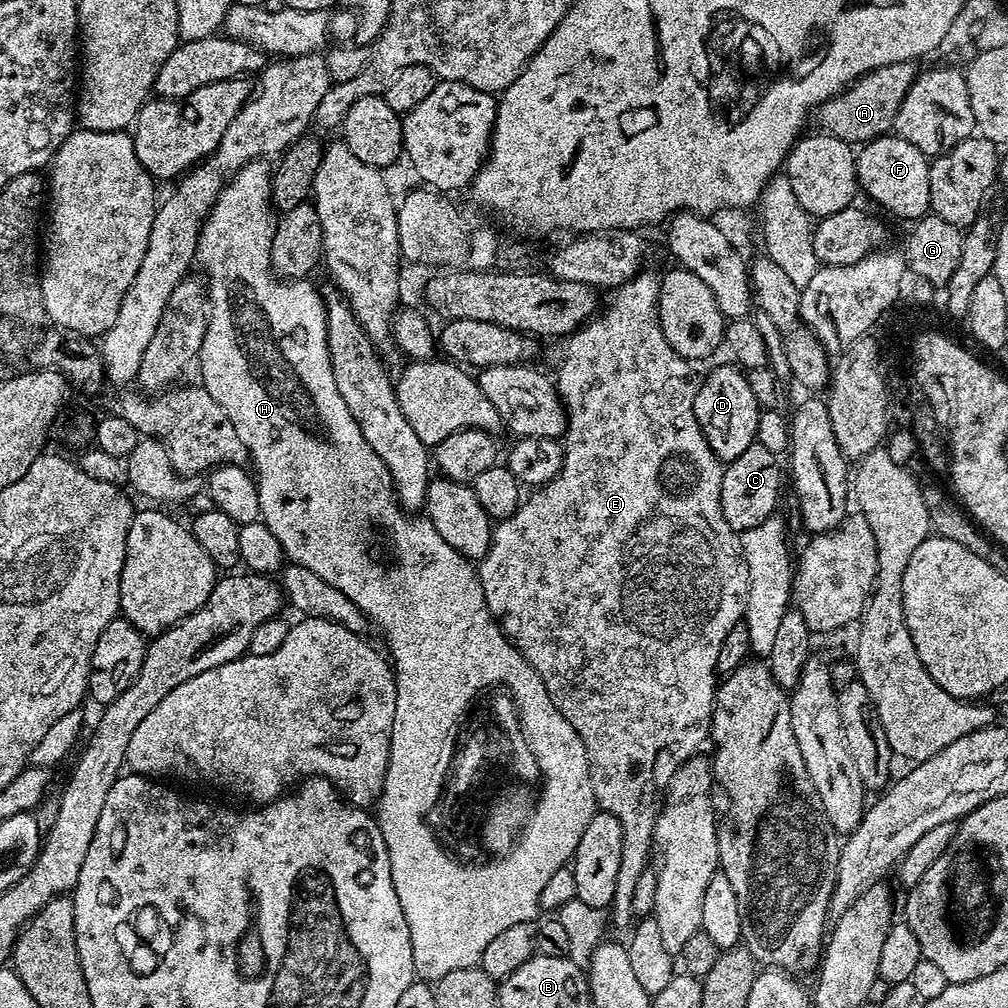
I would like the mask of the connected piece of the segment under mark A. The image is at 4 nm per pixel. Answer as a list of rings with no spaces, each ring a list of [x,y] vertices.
[[[914,60],[894,62],[878,70],[868,72],[863,78],[851,85],[843,94],[833,96],[827,104],[820,105],[818,117],[827,135],[845,140],[853,146],[863,146],[870,140],[889,135],[893,131],[898,110],[918,75],[918,64]]]

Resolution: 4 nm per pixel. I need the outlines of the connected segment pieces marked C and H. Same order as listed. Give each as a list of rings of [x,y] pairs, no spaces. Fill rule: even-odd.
[[[754,443],[738,458],[727,461],[722,474],[722,514],[732,529],[744,533],[754,526],[765,522],[776,511],[780,500],[780,463],[781,461],[766,446]]]
[[[263,159],[252,160],[246,166],[242,166],[225,183],[216,200],[216,205],[208,211],[208,217],[204,219],[204,225],[200,228],[200,237],[196,246],[195,263],[200,264],[202,271],[208,275],[206,279],[207,314],[208,328],[205,330],[205,340],[202,342],[198,355],[200,364],[200,376],[202,387],[208,391],[210,398],[226,410],[230,422],[234,422],[234,430],[238,430],[238,438],[246,446],[250,457],[251,467],[254,469],[254,479],[258,490],[258,502],[260,503],[260,519],[278,538],[285,557],[291,563],[306,566],[306,570],[314,570],[318,578],[330,582],[346,598],[350,598],[358,606],[358,610],[368,617],[373,625],[384,628],[384,640],[388,643],[387,655],[396,674],[396,705],[394,706],[394,726],[392,727],[392,741],[390,742],[390,754],[388,755],[388,769],[382,786],[382,794],[378,801],[380,816],[378,823],[382,830],[382,838],[386,842],[386,850],[390,854],[390,870],[394,882],[394,894],[398,894],[398,902],[402,902],[402,914],[406,914],[406,926],[410,928],[410,946],[414,954],[414,966],[416,976],[424,982],[435,982],[442,978],[442,974],[450,974],[450,970],[462,970],[463,968],[475,968],[482,958],[482,950],[490,946],[497,934],[502,934],[509,926],[527,924],[537,919],[536,912],[541,911],[540,895],[550,882],[551,876],[559,868],[565,867],[571,861],[572,855],[576,852],[578,838],[590,826],[590,818],[594,811],[594,797],[592,794],[592,779],[588,769],[588,755],[582,738],[578,738],[578,730],[562,718],[558,706],[546,694],[542,678],[530,666],[530,662],[520,652],[515,643],[512,644],[500,633],[497,617],[493,616],[488,609],[488,603],[482,590],[479,571],[474,567],[473,561],[461,554],[438,530],[434,530],[431,520],[420,514],[409,514],[401,508],[399,500],[396,499],[396,490],[392,486],[390,470],[374,450],[370,450],[370,442],[362,438],[362,430],[358,430],[358,422],[354,422],[354,414],[350,414],[350,406],[342,402],[342,394],[338,394],[338,386],[334,383],[334,370],[330,366],[330,350],[326,342],[326,300],[320,292],[311,284],[311,279],[281,279],[272,270],[270,260],[271,239],[274,238],[277,223],[277,213],[272,203],[272,177],[270,168],[267,168]],[[524,704],[524,732],[528,732],[528,740],[532,740],[532,748],[536,748],[536,756],[540,756],[540,764],[544,764],[544,772],[548,772],[548,788],[544,788],[544,800],[540,800],[540,812],[536,812],[536,820],[532,820],[532,828],[528,828],[528,836],[524,836],[524,844],[508,856],[508,860],[500,860],[500,864],[492,864],[492,868],[476,868],[476,872],[464,872],[464,868],[456,868],[436,844],[432,844],[432,836],[424,832],[424,824],[420,824],[420,812],[432,804],[432,796],[436,796],[436,788],[440,788],[440,776],[444,776],[444,764],[448,764],[448,780],[444,780],[444,792],[464,792],[460,788],[460,760],[464,760],[464,752],[468,752],[468,744],[480,744],[480,760],[488,760],[488,756],[496,756],[496,752],[504,752],[504,760],[512,760],[512,756],[520,756],[520,752],[528,752],[528,748],[520,748],[520,744],[512,744],[512,740],[520,740],[520,716],[512,716],[516,708]],[[488,712],[504,712],[504,748],[496,744],[496,740],[488,740],[488,732],[484,732],[484,716]],[[452,732],[456,732],[456,752],[452,752]]]

